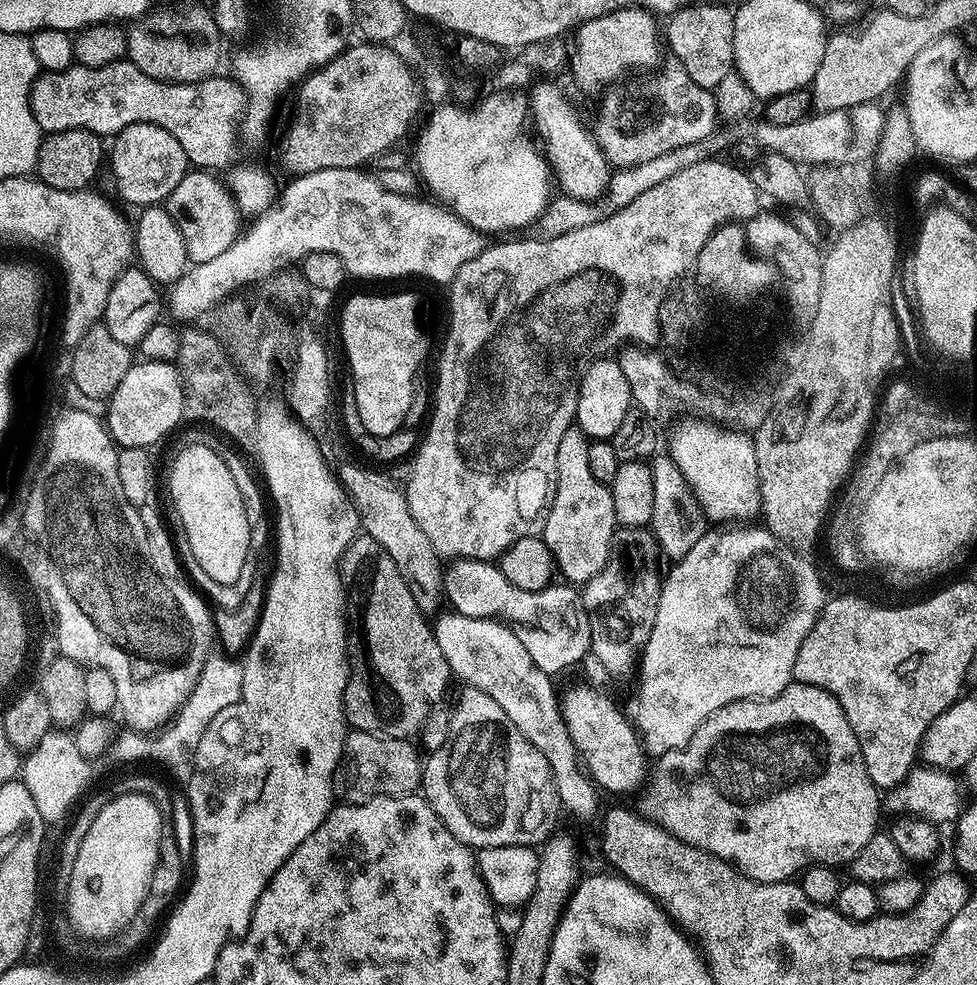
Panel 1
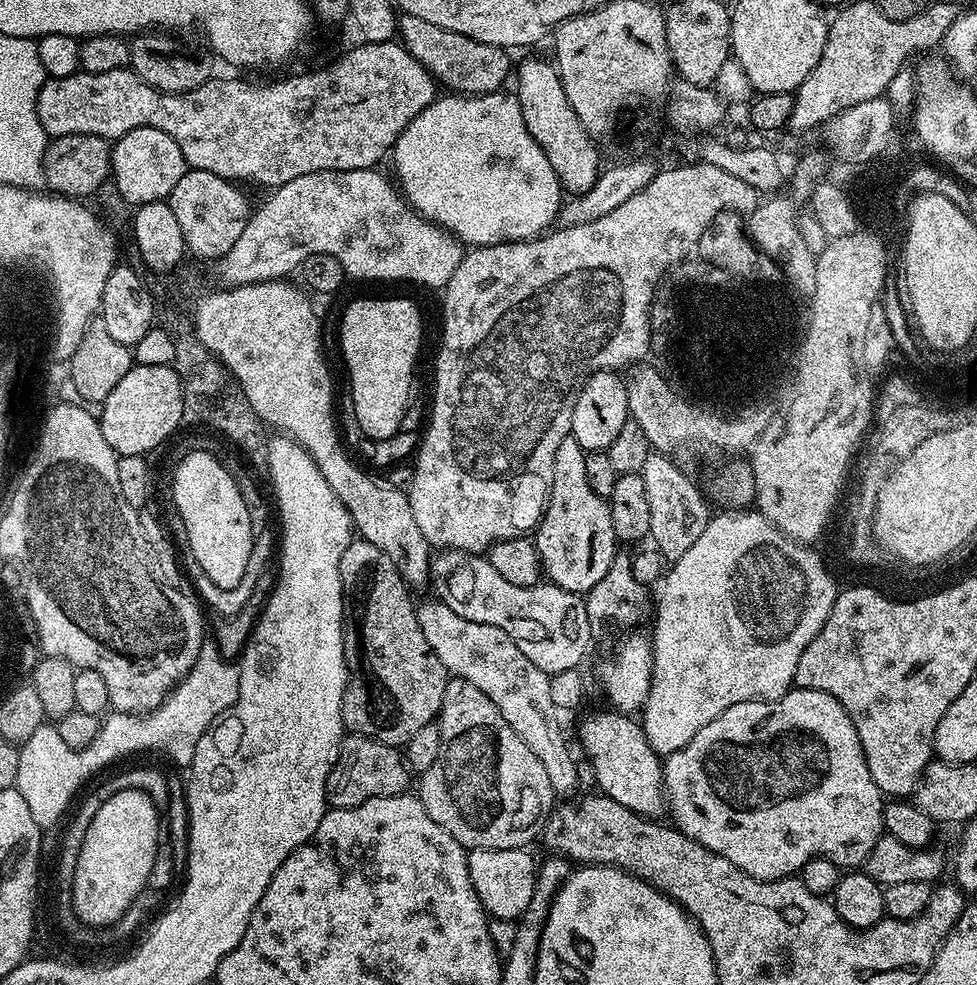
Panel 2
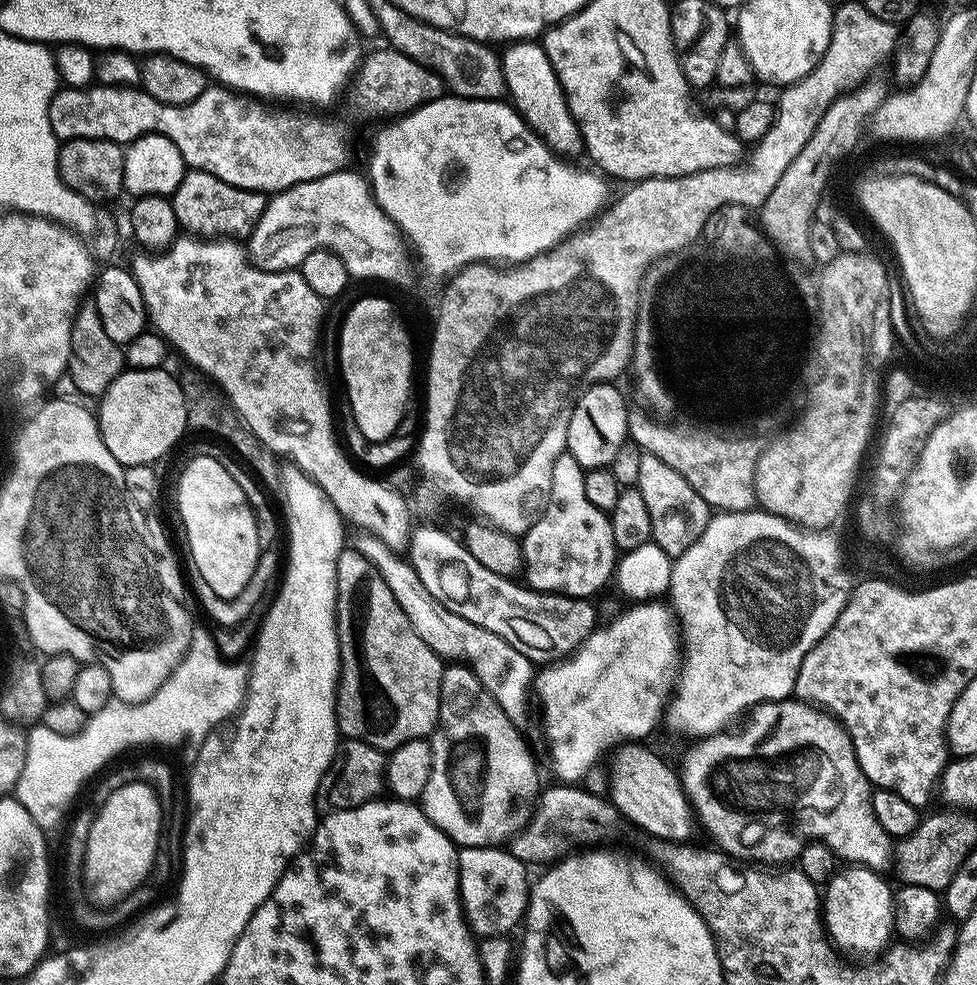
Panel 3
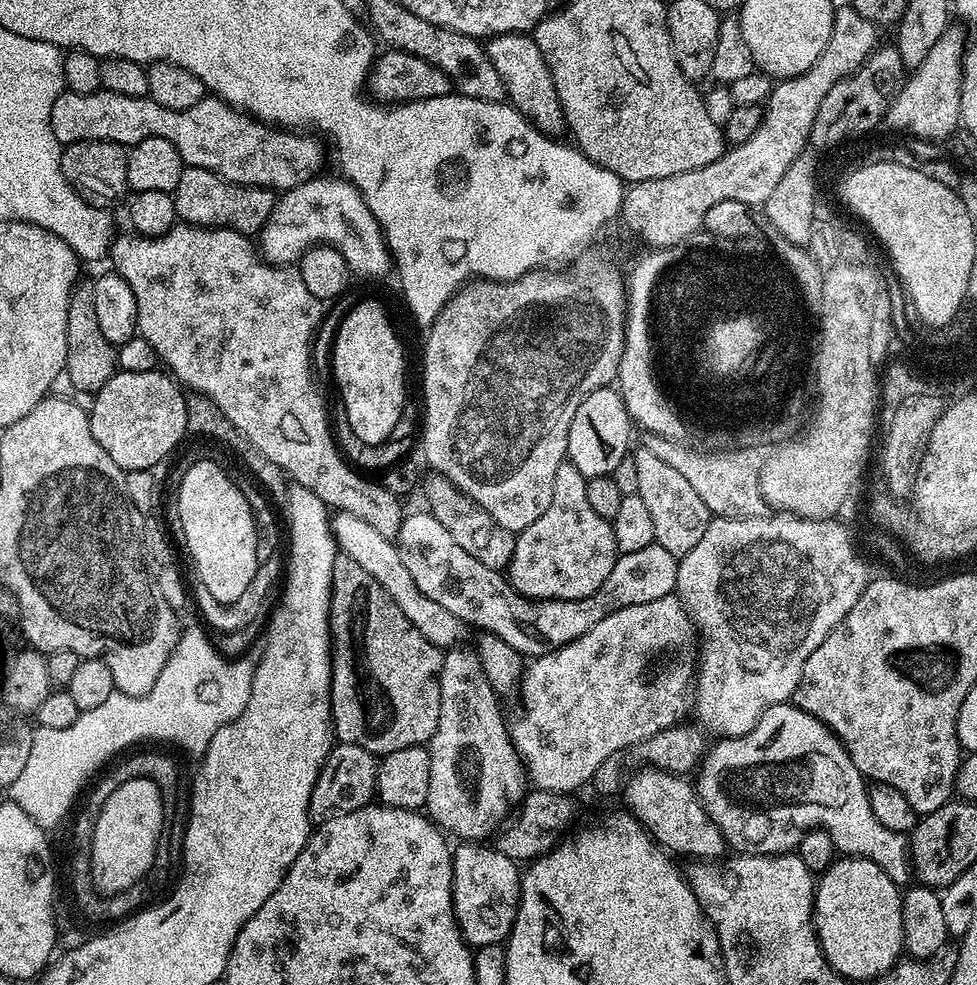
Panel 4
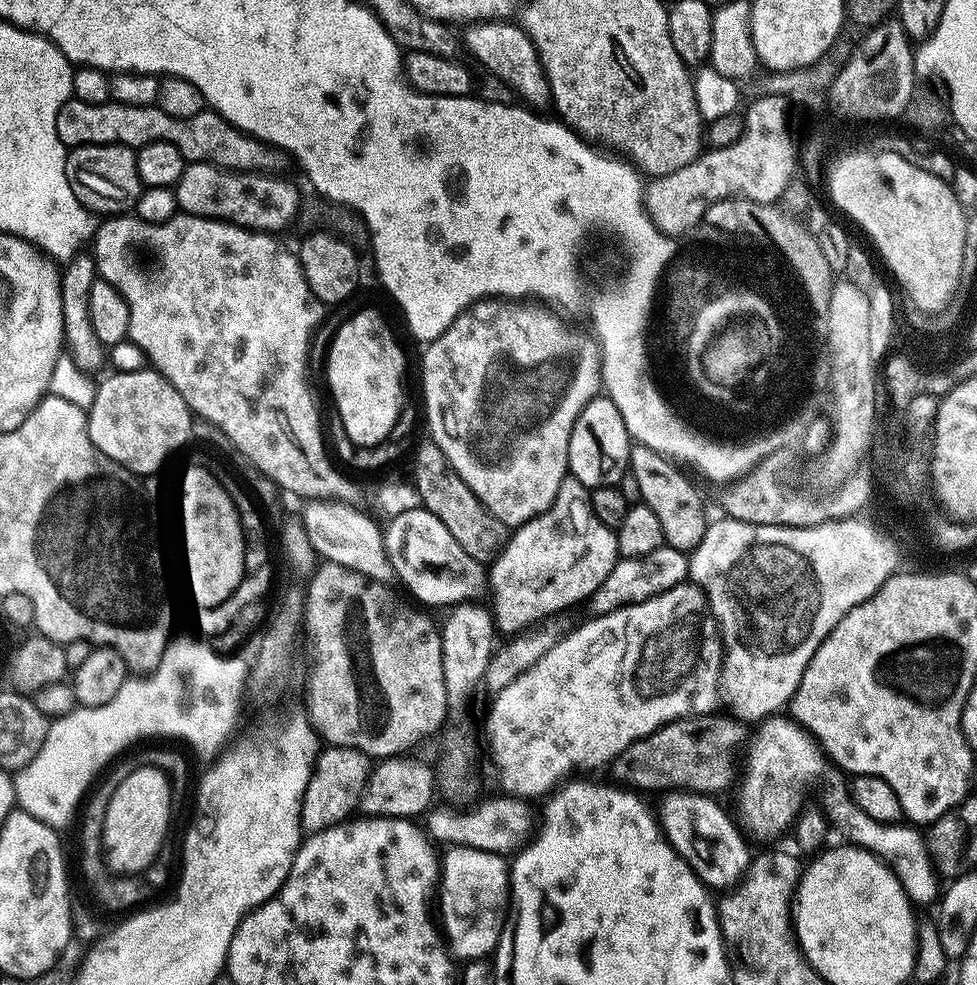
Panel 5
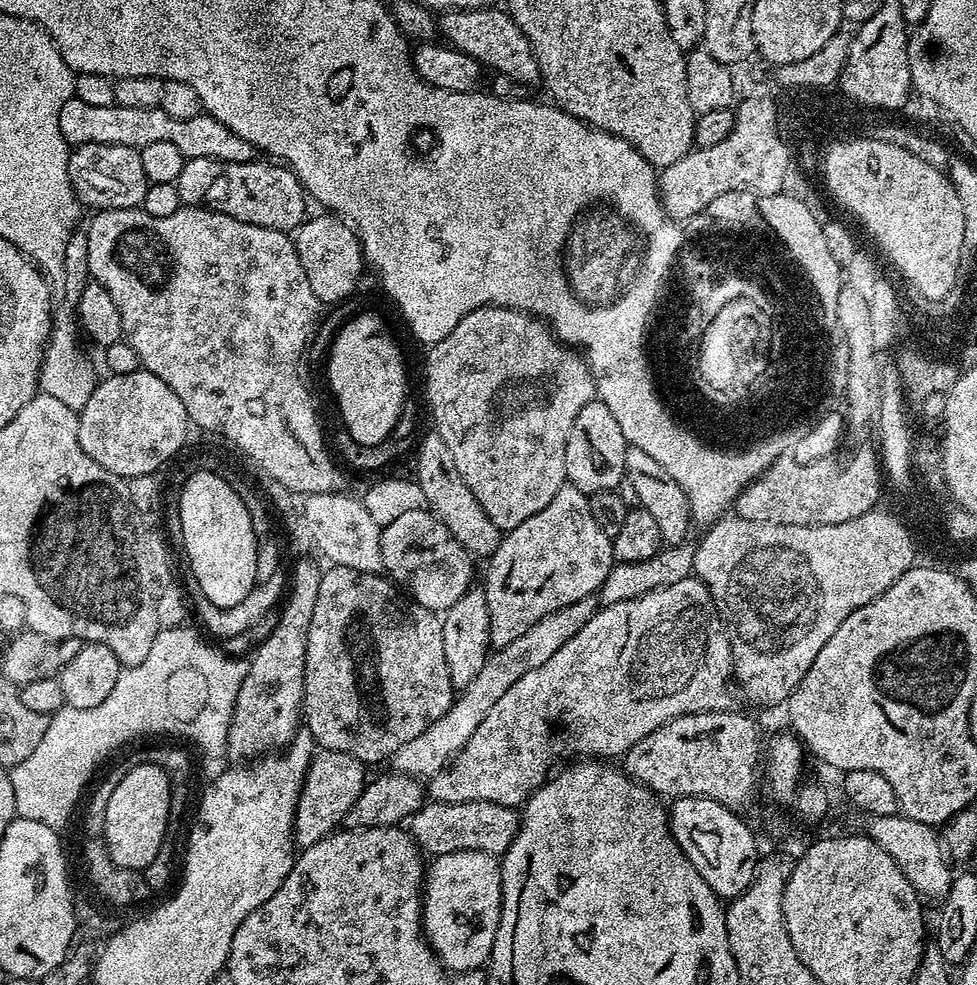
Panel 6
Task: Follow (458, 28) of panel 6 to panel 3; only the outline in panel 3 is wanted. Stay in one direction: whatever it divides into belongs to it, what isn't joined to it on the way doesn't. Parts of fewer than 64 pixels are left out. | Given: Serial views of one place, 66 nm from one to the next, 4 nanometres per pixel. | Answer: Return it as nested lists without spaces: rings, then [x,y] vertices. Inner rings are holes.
[[[512,42],[503,49],[502,52],[505,86],[510,103],[515,108],[516,113],[528,123],[529,128],[548,145],[551,151],[564,158],[572,158],[575,152],[584,152],[584,139],[580,137],[578,126],[570,114],[570,106],[564,97],[562,86],[554,74],[554,66],[550,66],[550,58],[546,58],[544,45],[540,42]]]

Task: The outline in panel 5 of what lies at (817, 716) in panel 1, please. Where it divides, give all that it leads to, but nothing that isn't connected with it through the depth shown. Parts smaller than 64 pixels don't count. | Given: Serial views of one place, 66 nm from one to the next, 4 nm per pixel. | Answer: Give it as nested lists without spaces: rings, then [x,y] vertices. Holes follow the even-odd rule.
[[[773,714],[757,728],[760,729],[753,736],[751,733],[746,744],[748,753],[744,756],[744,777],[736,788],[734,811],[734,819],[741,833],[749,841],[776,840],[784,831],[787,833],[804,811],[809,803],[808,795],[815,790],[816,783],[823,778],[829,766],[822,809],[828,820],[835,827],[836,824],[840,827],[841,834],[848,839],[845,841],[857,848],[865,848],[884,861],[906,890],[913,905],[920,906],[937,899],[938,877],[928,853],[925,833],[919,827],[904,822],[883,824],[870,818],[870,814],[866,814],[866,810],[859,808],[852,800],[845,773],[835,766],[830,767],[830,760],[819,740],[787,715]]]

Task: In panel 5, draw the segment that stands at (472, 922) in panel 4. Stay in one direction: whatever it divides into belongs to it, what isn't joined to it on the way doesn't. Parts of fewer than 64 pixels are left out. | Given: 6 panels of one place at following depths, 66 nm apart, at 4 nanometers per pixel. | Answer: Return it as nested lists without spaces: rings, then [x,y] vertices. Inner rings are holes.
[[[459,846],[449,847],[445,852],[448,853],[443,853],[440,865],[438,920],[446,943],[460,962],[491,957],[510,920],[509,861],[496,852]]]

